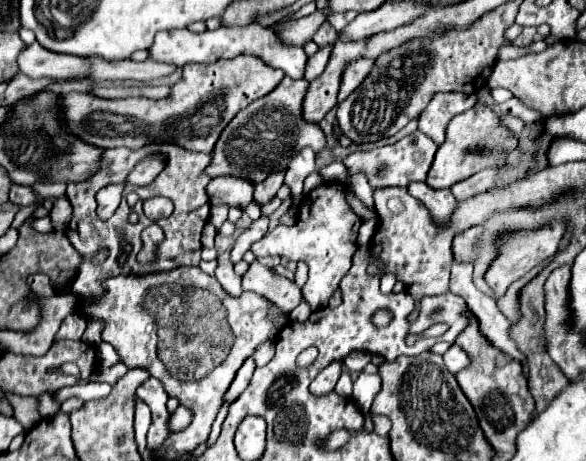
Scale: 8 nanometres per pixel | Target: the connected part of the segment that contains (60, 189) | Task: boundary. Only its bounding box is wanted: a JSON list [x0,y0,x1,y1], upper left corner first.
[32,181,66,200]

